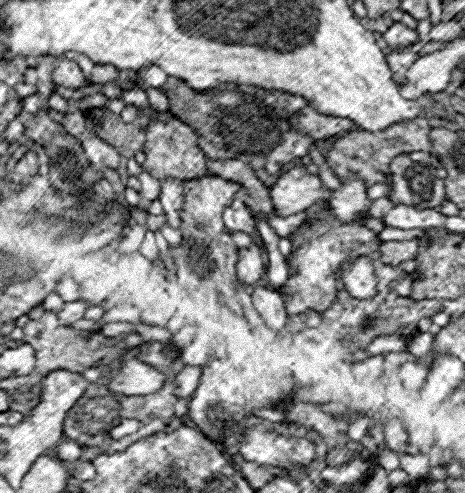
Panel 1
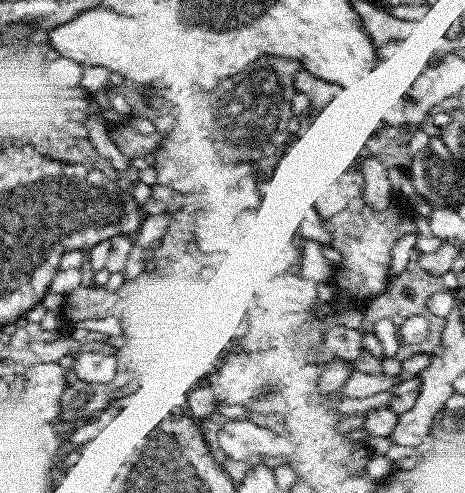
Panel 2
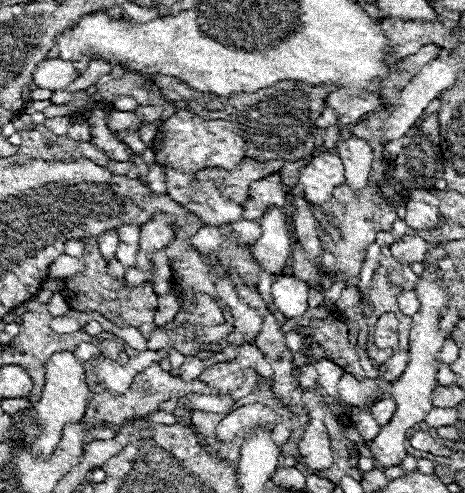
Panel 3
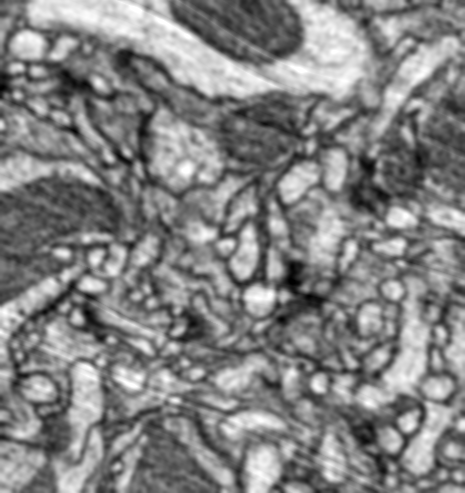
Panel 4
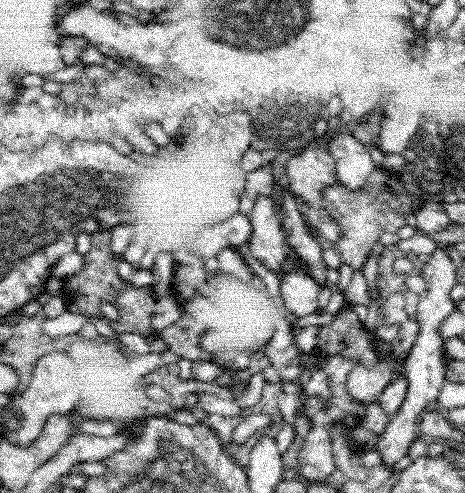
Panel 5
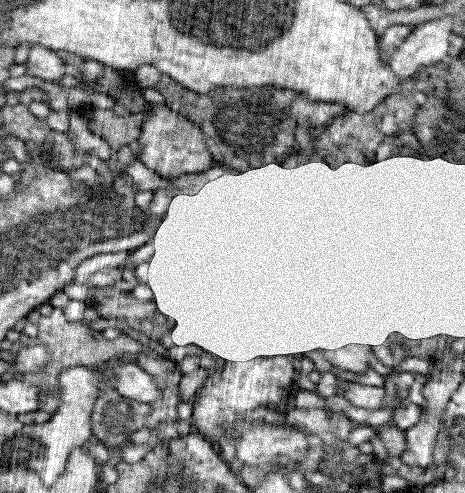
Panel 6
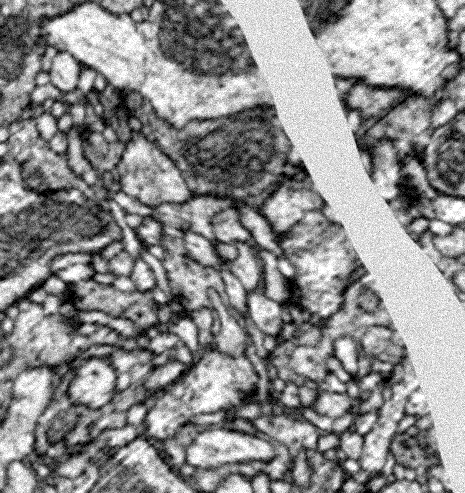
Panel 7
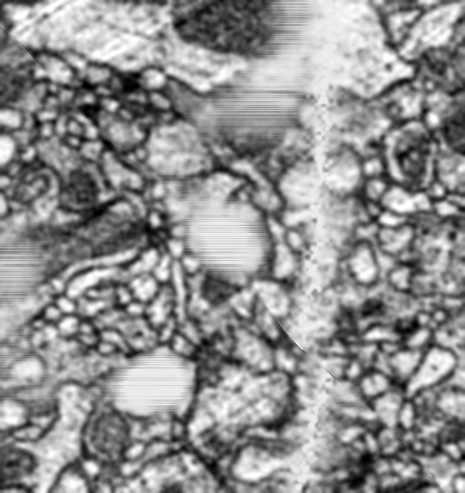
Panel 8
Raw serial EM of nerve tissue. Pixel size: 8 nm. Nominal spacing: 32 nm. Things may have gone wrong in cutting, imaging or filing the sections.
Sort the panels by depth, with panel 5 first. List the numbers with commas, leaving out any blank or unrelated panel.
5, 3, 4, 2, 7, 6, 8, 1

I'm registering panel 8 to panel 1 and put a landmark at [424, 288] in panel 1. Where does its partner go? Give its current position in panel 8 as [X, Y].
[423, 283]

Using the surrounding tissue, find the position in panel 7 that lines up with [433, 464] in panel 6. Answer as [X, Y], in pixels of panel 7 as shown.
[386, 467]

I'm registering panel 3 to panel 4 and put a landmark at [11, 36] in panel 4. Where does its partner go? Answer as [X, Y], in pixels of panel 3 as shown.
[40, 67]

